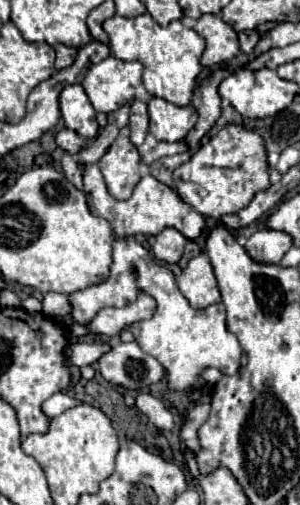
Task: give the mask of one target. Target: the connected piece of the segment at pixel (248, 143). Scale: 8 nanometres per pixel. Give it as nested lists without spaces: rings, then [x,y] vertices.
[[[224,125],[208,143],[204,143],[184,165],[180,165],[174,171],[174,185],[178,195],[200,215],[210,215],[214,219],[220,219],[228,213],[238,213],[246,203],[252,201],[252,197],[270,187],[270,165],[266,157],[266,141],[256,131],[244,127],[244,125]]]

